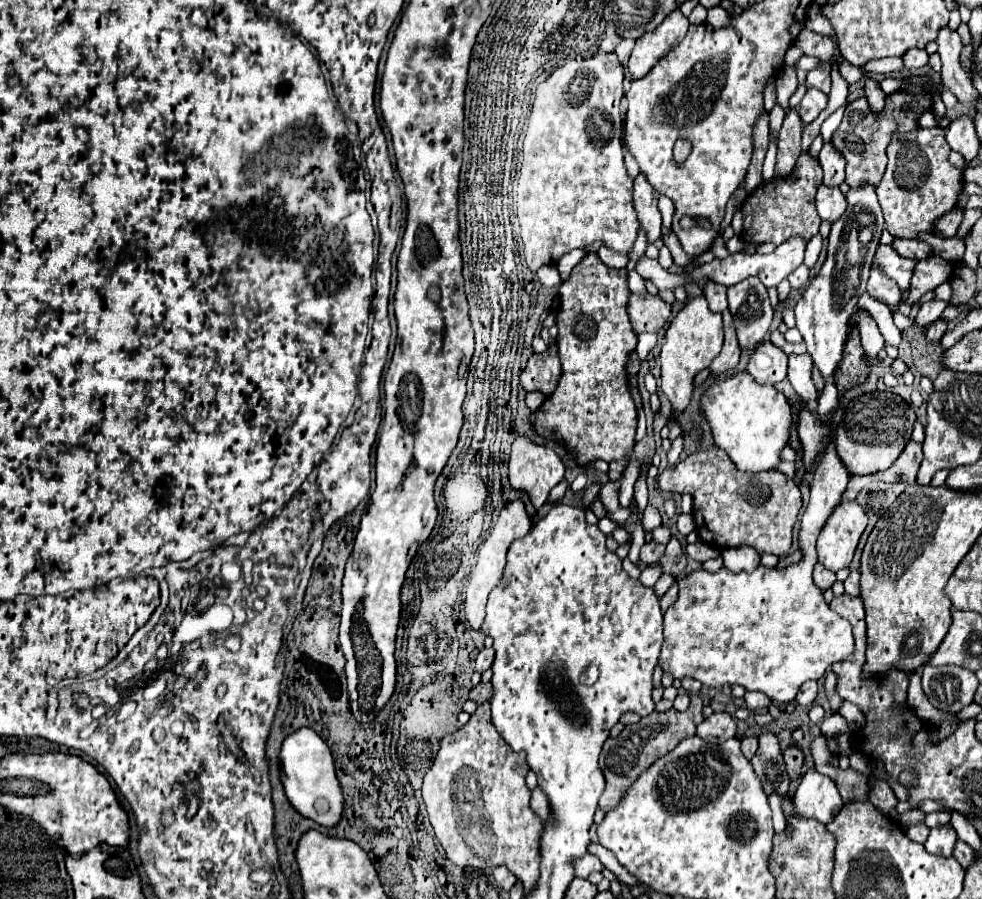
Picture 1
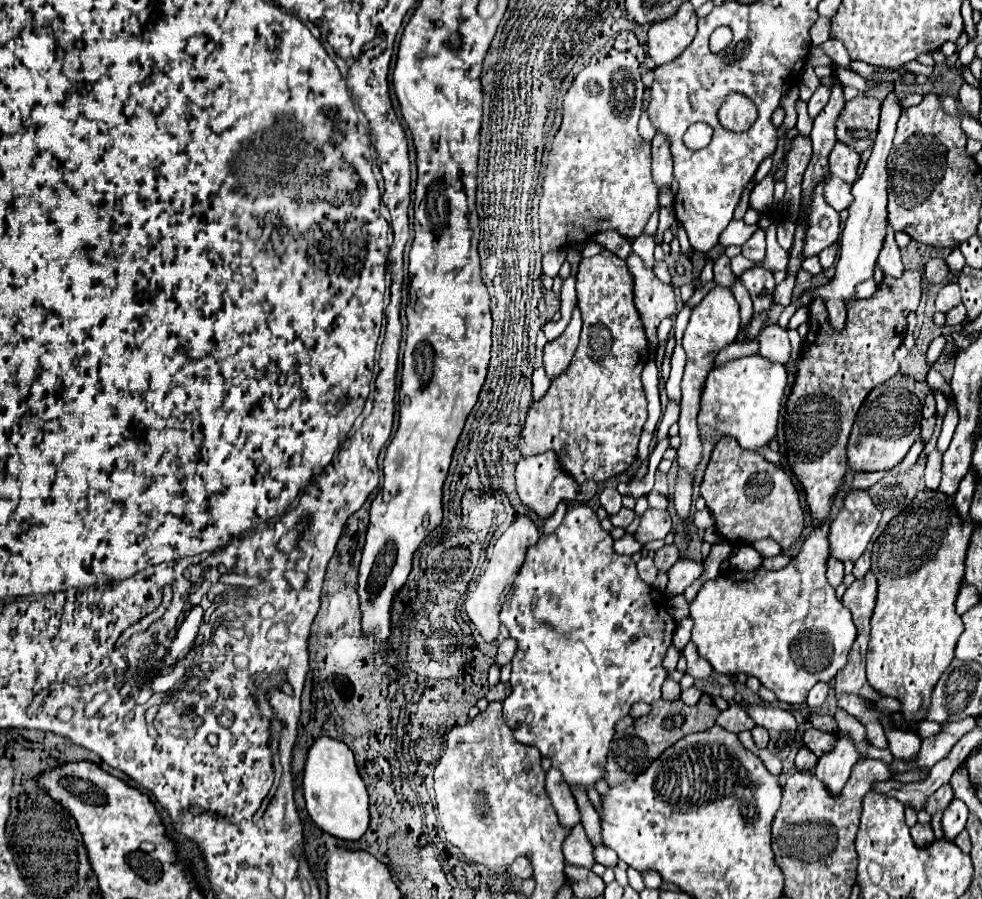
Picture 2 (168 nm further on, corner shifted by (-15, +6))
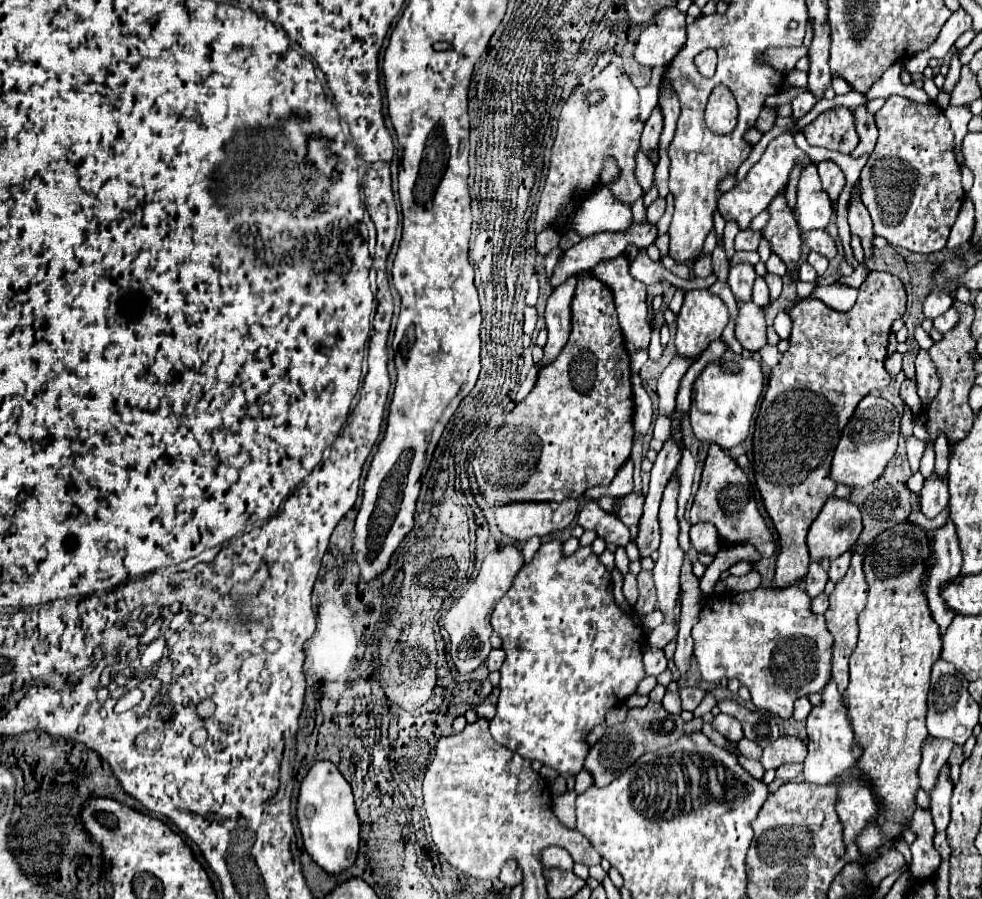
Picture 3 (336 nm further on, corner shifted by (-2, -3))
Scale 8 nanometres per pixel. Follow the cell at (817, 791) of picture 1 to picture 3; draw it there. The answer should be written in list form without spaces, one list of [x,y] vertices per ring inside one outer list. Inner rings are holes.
[[[829,680],[827,688],[821,692],[823,694],[823,706],[813,708],[807,716],[807,734],[809,734],[809,756],[805,758],[805,768],[803,768],[803,778],[805,782],[811,784],[833,784],[837,778],[841,778],[845,772],[855,772],[857,770],[857,760],[859,760],[859,746],[853,738],[851,722],[847,718],[847,710],[843,704],[841,694],[837,692],[837,686],[833,680]]]

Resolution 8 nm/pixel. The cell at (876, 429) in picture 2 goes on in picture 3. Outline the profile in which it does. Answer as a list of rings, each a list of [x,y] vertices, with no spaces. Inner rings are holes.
[[[865,396],[855,414],[851,416],[851,420],[847,422],[841,440],[835,448],[835,456],[833,456],[833,464],[831,464],[831,478],[837,484],[845,484],[845,486],[867,486],[871,482],[875,482],[883,470],[887,468],[889,460],[895,456],[897,450],[897,440],[899,440],[899,412],[897,408],[881,398],[881,396]]]

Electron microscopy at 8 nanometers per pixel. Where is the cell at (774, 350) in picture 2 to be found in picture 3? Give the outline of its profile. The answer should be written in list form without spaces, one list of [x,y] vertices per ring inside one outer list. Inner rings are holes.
[[[753,302],[739,304],[739,318],[737,318],[737,328],[735,336],[741,342],[745,350],[753,354],[755,360],[759,360],[759,350],[767,346],[767,332],[765,332],[765,316],[761,308]]]

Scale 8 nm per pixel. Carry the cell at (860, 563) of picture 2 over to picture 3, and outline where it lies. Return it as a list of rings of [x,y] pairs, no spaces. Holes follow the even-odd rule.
[[[847,552],[847,554],[841,554],[841,558],[835,558],[835,560],[831,562],[831,568],[829,568],[829,580],[839,582],[839,580],[847,574],[851,556],[853,556],[853,552]]]

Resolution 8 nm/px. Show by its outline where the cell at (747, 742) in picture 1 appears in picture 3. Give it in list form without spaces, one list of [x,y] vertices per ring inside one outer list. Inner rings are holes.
[[[743,738],[743,740],[739,742],[739,750],[741,750],[741,754],[747,756],[747,758],[753,758],[753,760],[759,760],[759,758],[761,758],[761,748],[759,748],[755,742],[747,740],[747,738]]]

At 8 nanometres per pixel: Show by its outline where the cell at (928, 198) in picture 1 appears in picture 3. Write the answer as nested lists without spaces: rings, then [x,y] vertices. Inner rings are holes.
[[[891,96],[875,114],[875,122],[879,140],[861,172],[861,202],[873,218],[875,234],[909,252],[943,250],[965,200],[949,120],[937,104],[915,104],[909,98]]]

